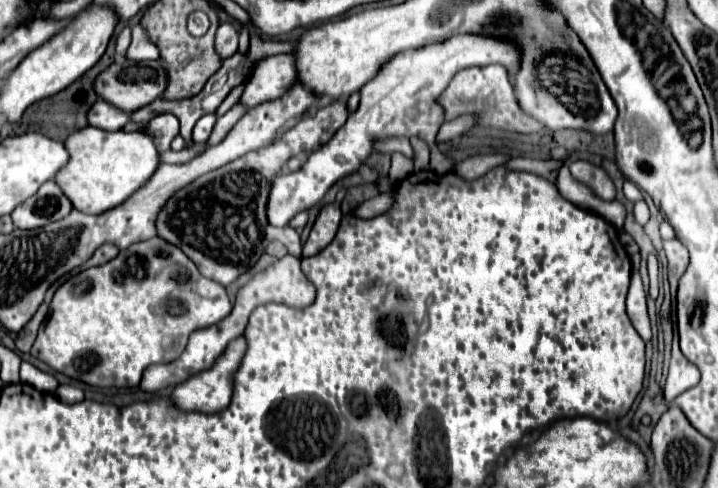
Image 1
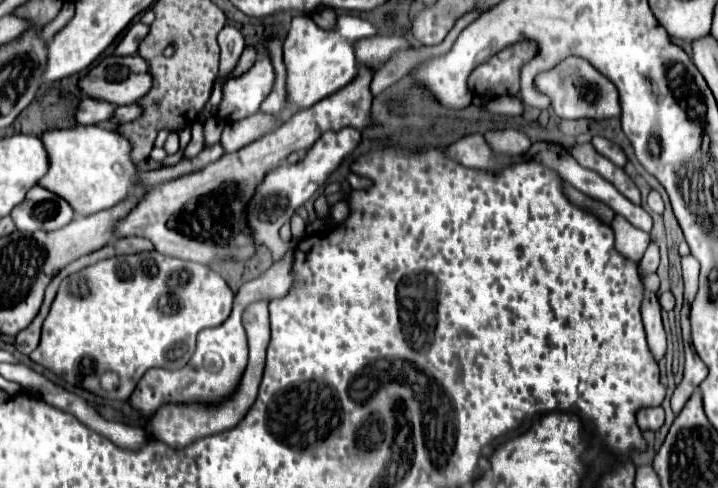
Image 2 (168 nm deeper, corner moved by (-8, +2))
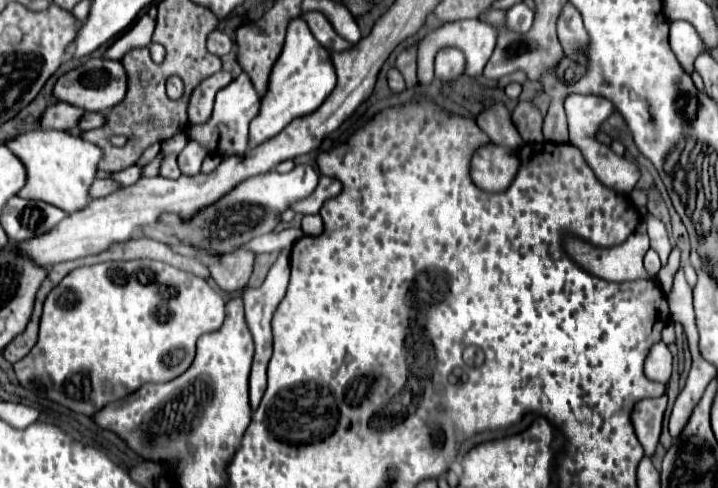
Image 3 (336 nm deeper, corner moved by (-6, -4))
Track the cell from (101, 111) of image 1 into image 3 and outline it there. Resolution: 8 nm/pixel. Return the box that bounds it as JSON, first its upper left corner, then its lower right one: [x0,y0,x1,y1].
[40,102,84,130]

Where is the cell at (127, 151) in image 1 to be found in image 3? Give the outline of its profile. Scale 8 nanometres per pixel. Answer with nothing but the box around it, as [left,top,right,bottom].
[4,130,102,214]

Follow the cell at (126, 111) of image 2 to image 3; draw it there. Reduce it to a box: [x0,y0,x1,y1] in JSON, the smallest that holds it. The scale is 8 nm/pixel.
[78,112,104,130]

